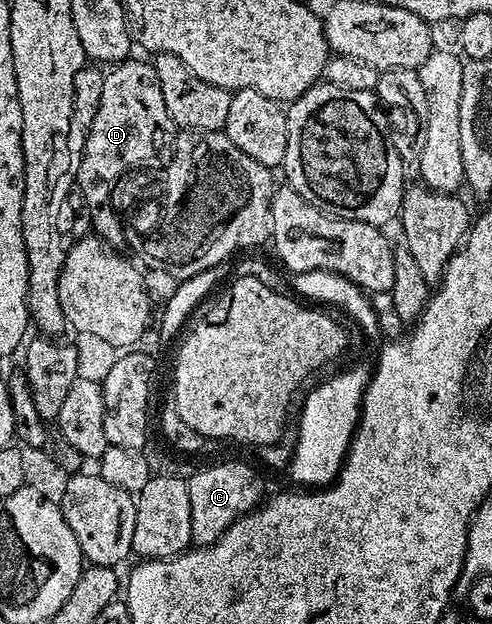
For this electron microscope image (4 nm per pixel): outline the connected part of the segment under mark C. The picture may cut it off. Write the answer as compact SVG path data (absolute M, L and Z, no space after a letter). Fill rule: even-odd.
M218 463L186 479L192 505L192 540L199 547L215 543L242 515L263 502L262 479L246 463Z

